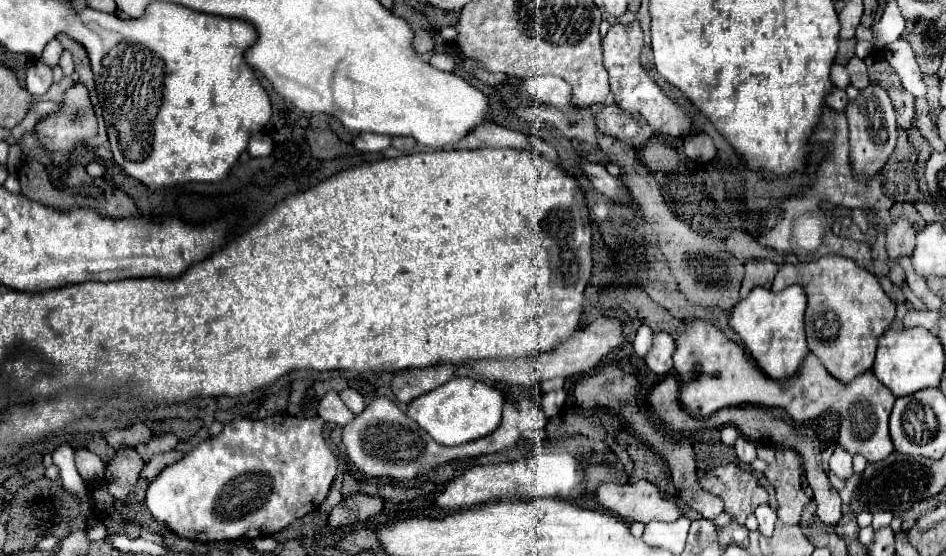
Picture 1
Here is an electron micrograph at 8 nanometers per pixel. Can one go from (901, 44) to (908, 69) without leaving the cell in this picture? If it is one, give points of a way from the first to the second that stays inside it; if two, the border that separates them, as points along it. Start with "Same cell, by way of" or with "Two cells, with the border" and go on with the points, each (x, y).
Same cell, by way of (903, 57)

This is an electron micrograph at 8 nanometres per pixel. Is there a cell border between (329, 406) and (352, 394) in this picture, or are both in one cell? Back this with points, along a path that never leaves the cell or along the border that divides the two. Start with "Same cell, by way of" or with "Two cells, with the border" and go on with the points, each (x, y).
Two cells, with the border (339, 392), (340, 399), (344, 402), (344, 405), (348, 407), (350, 411), (353, 411), (355, 415)

